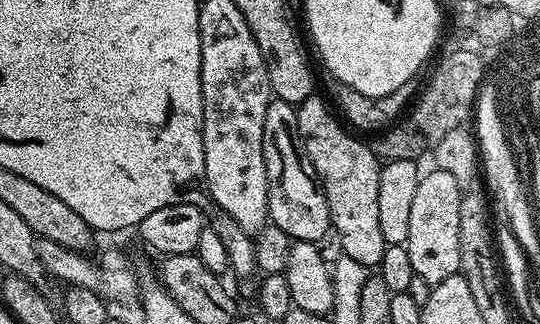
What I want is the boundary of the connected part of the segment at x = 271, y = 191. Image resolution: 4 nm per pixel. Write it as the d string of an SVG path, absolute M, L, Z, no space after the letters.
M273 97L268 102L262 153L266 161L268 178L268 217L270 223L282 229L291 240L321 242L321 238L333 230L330 209L321 189L310 157L304 151L302 137L298 133L298 113L291 103Z

